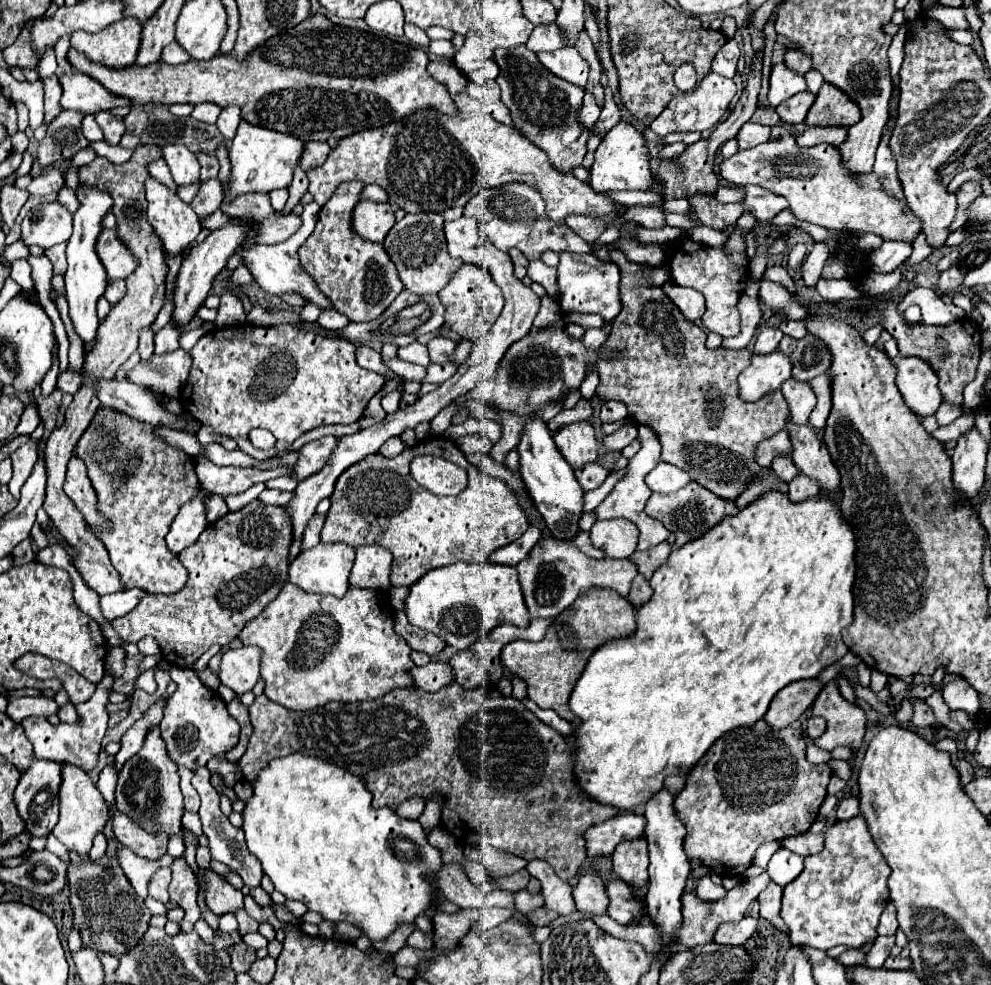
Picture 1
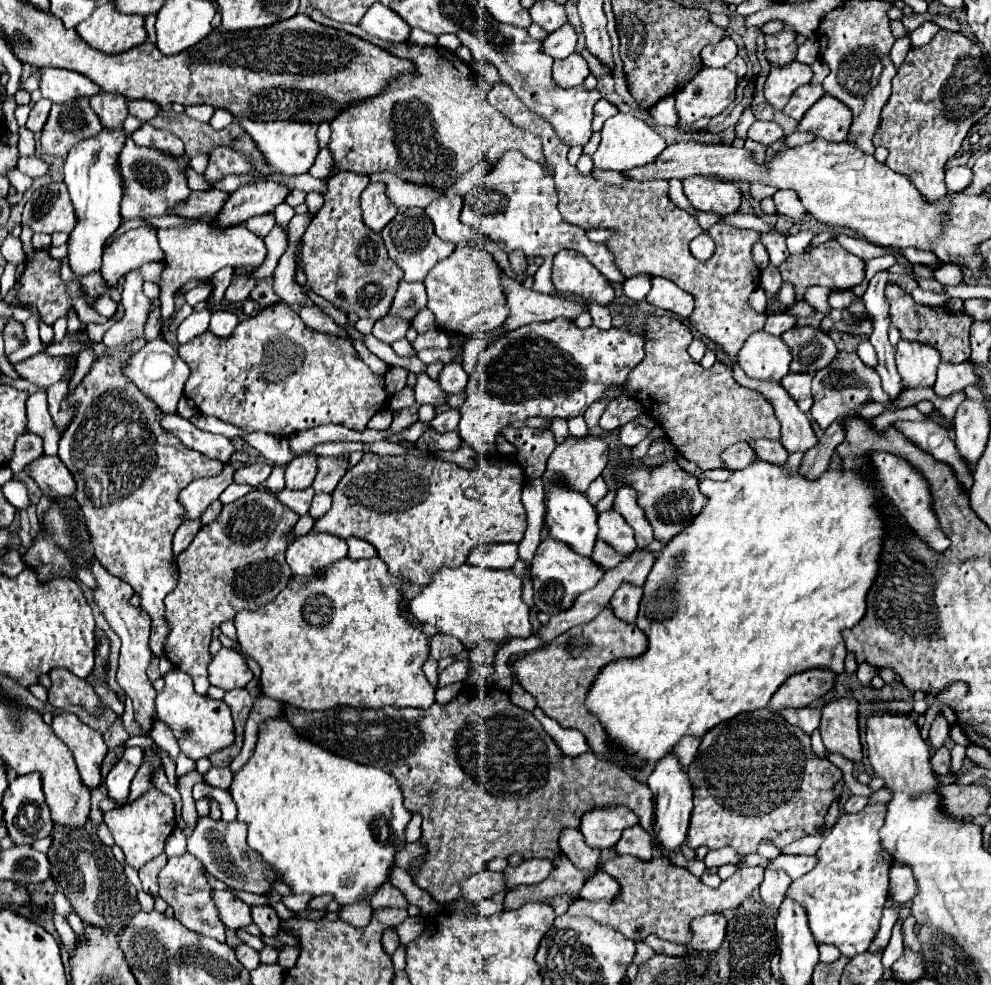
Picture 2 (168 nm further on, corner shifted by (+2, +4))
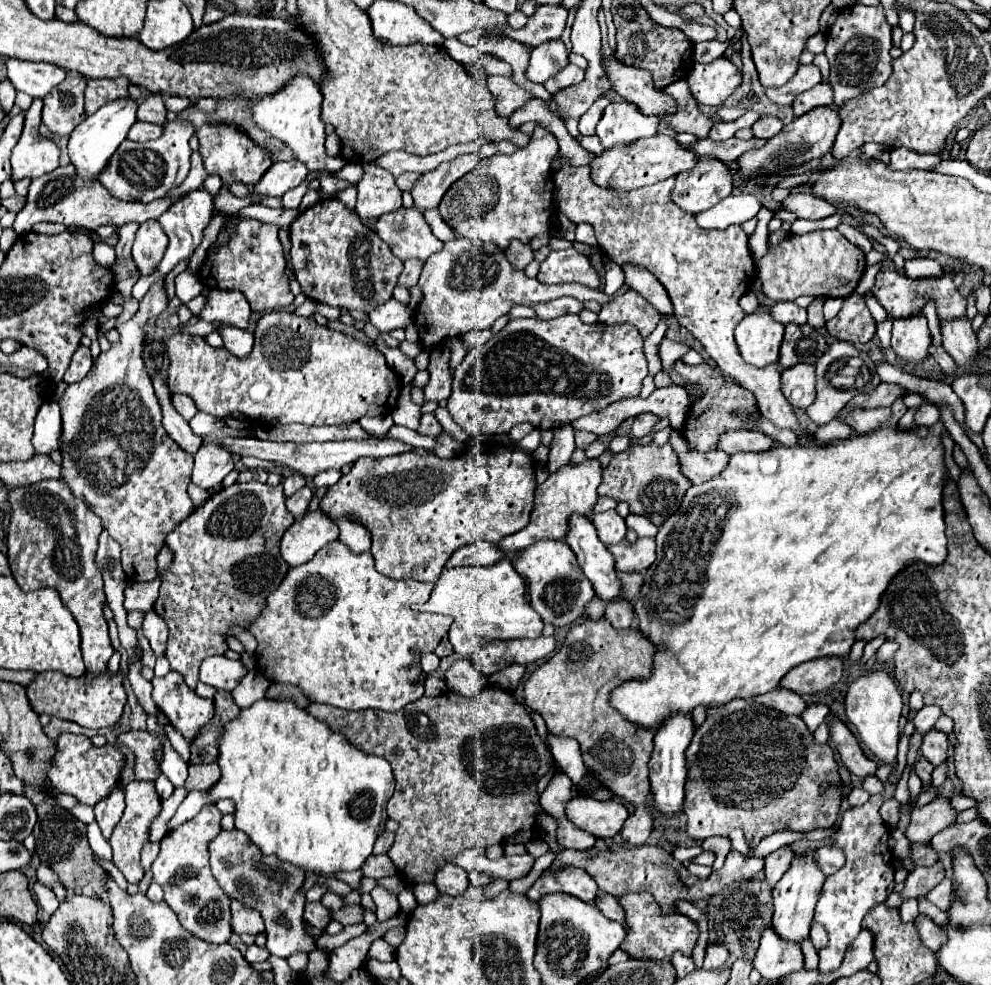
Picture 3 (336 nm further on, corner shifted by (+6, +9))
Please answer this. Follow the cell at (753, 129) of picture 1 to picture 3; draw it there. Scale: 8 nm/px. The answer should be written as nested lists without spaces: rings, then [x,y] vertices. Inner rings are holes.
[[[761,117],[753,123],[753,135],[761,137],[761,139],[771,139],[773,135],[777,135],[783,129],[783,123],[777,117]]]

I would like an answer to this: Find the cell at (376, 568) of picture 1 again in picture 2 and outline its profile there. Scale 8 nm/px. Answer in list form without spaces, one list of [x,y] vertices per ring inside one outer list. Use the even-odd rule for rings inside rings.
[[[347,538],[347,546],[349,546],[349,554],[347,556],[351,560],[361,560],[361,558],[373,558],[373,556],[377,556],[375,548],[367,540]]]

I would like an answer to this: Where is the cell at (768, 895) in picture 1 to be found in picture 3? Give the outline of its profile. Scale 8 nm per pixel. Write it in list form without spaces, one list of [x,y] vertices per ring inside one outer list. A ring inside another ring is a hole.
[[[781,847],[765,857],[765,881],[775,887],[779,879],[787,873],[787,867],[791,867],[791,861],[795,859],[795,853],[789,847]]]

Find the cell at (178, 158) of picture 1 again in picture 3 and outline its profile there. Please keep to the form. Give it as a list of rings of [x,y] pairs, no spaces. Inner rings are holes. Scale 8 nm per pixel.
[[[135,121],[135,125],[129,129],[127,137],[131,141],[149,141],[149,139],[159,139],[161,135],[163,135],[163,125]]]

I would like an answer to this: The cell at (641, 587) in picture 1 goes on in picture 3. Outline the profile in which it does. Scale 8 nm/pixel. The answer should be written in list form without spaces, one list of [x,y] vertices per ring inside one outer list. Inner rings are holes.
[[[627,599],[613,601],[605,609],[605,619],[609,619],[611,625],[615,625],[615,629],[629,629],[633,625],[633,617],[633,605]]]

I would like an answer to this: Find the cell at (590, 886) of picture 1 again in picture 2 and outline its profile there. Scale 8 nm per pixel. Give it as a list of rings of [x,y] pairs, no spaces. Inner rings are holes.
[[[563,828],[559,836],[559,848],[577,868],[583,868],[585,872],[593,872],[599,864],[599,850],[587,846],[583,834],[575,828]]]

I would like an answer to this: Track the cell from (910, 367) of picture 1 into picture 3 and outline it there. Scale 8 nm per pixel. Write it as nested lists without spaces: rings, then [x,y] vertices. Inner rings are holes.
[[[923,315],[893,321],[891,347],[901,359],[913,365],[923,365],[929,357],[929,345],[931,333],[927,327],[927,319]]]

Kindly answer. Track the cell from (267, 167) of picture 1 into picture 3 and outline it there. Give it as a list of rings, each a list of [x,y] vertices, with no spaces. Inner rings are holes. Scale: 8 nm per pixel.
[[[297,75],[297,79],[293,79],[283,91],[279,91],[279,95],[271,95],[269,99],[253,103],[251,111],[253,111],[255,125],[261,127],[271,137],[287,143],[287,147],[293,151],[293,157],[297,161],[305,163],[305,167],[309,171],[327,169],[327,171],[335,173],[335,171],[343,169],[345,159],[329,157],[325,153],[325,125],[319,119],[321,101],[323,101],[323,95],[319,91],[319,85],[305,75]]]

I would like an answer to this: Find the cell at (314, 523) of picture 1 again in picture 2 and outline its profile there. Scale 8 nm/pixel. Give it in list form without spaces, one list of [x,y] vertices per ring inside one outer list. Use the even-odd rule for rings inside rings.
[[[319,492],[319,494],[315,494],[315,498],[313,498],[313,504],[311,504],[309,514],[311,514],[313,518],[321,518],[329,508],[331,508],[331,494]]]

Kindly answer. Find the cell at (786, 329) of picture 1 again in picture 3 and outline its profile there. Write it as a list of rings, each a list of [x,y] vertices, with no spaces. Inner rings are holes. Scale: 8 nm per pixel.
[[[851,293],[849,297],[845,297],[839,315],[827,321],[825,327],[833,337],[853,345],[867,343],[875,335],[875,319],[859,293]]]

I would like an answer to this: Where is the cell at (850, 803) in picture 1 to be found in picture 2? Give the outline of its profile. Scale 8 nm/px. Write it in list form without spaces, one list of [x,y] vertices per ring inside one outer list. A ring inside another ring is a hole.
[[[851,796],[845,804],[845,812],[861,812],[867,806],[869,798],[867,796]]]

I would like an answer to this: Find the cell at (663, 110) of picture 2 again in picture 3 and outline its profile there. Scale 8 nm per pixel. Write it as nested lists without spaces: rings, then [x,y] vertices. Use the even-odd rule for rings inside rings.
[[[687,81],[671,83],[667,89],[667,95],[675,99],[677,109],[673,115],[663,115],[661,119],[671,125],[677,133],[693,133],[699,139],[705,139],[709,129],[713,127],[713,121],[707,119],[699,109],[695,99],[691,99],[691,93],[687,91]]]

